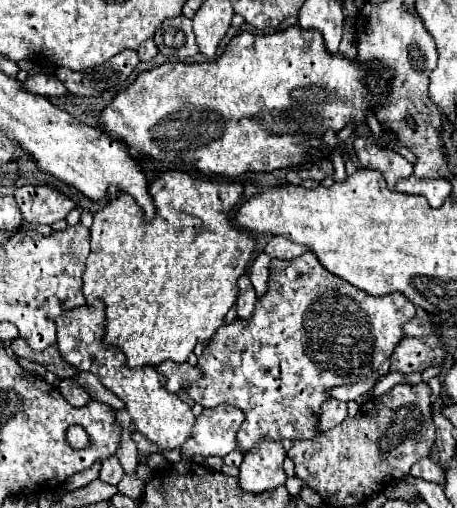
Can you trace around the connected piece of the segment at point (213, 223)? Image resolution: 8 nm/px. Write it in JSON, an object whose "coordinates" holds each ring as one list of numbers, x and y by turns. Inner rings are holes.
{"coordinates":[[163,173,149,185,157,213,151,223,143,219,143,209,131,195,119,195,93,215,91,253,83,275,83,295,87,307,95,301,105,305,103,343,117,347,127,357,127,367,159,365,167,359,183,363,197,343,207,343,223,323,227,311,237,301,237,279,247,273,255,241,229,221,229,211,239,203,243,187,195,179,187,173]]}

